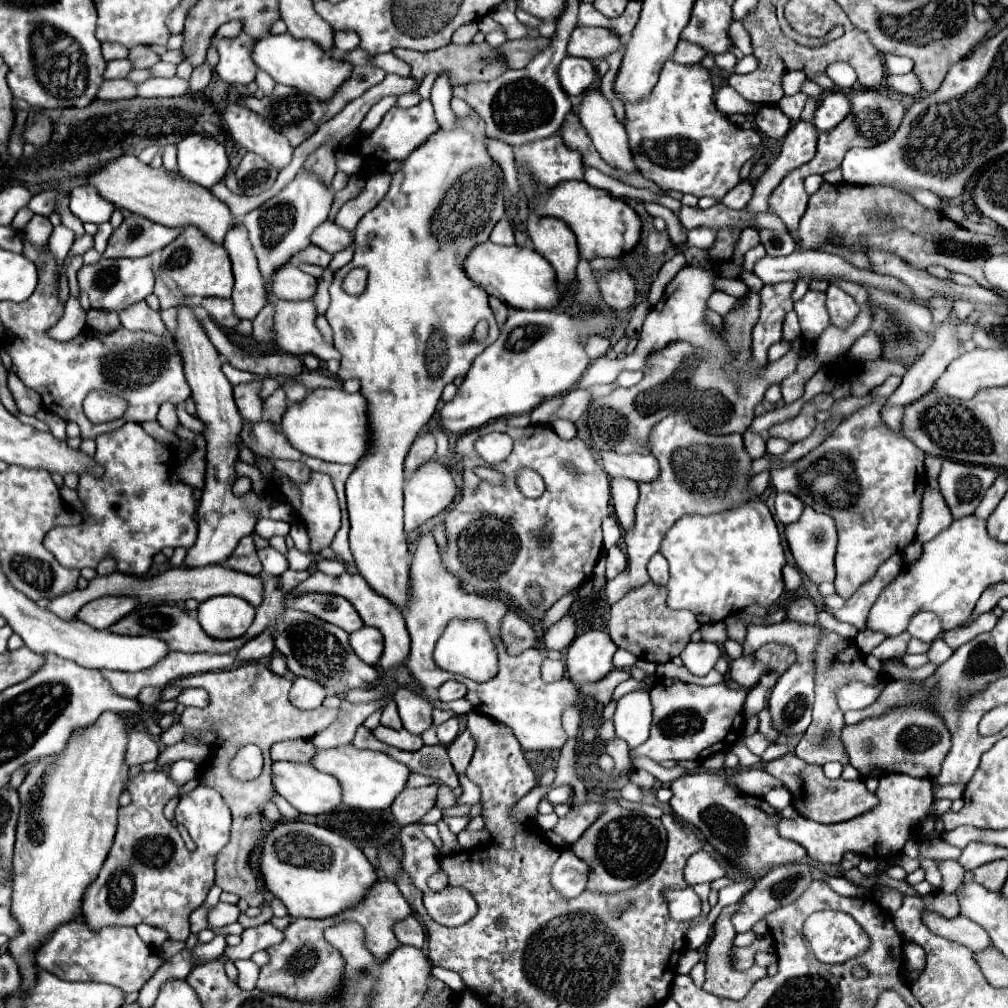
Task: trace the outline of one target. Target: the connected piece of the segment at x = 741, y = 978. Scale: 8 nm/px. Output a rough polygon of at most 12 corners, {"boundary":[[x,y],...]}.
{"boundary":[[726,906],[706,948],[704,990],[742,1000],[766,968],[730,964],[732,922]]}

